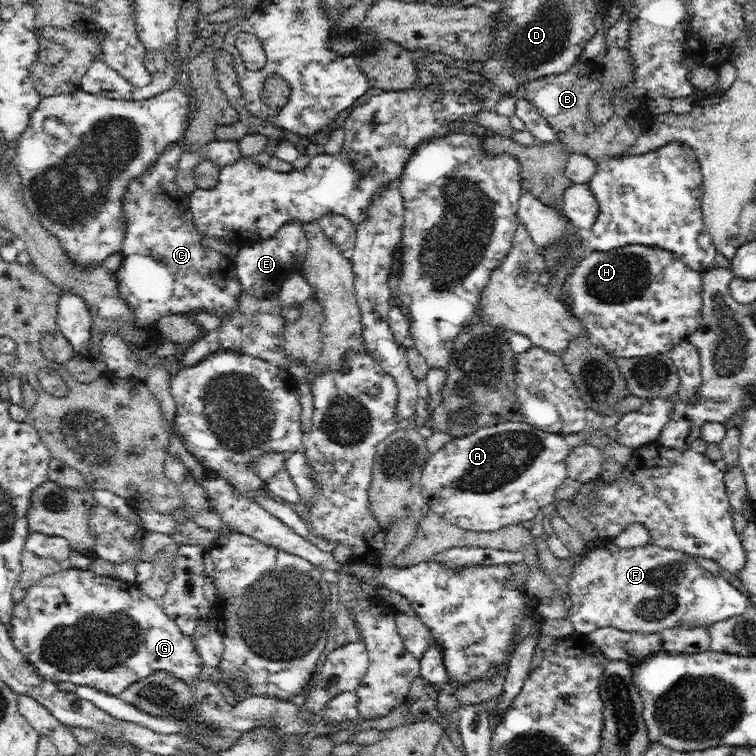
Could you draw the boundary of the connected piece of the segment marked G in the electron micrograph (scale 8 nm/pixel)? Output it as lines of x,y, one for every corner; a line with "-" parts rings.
94,558
89,569
70,566
35,582
19,603
14,603
9,636
36,673
46,681
70,682
95,690
120,695
126,688
162,671
184,683
200,678
203,659
198,655
191,636
182,633
176,622
158,606
155,598
146,596
136,583
116,579
116,564

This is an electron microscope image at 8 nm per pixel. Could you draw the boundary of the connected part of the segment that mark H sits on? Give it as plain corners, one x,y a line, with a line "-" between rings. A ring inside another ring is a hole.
628,245
607,251
588,251
574,274
565,280
565,304
582,321
592,344
603,345
616,357
632,358
663,353
687,340
702,322
702,273
690,269
670,250

